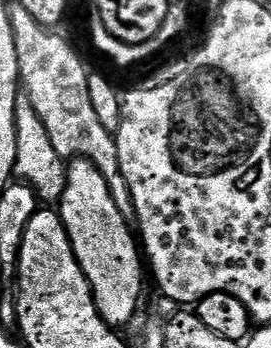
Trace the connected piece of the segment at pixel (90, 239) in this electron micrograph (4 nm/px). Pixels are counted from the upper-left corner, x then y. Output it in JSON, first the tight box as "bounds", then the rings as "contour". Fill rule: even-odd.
{"bounds":[57,159,145,329],"contour":[[[73,159],[67,163],[67,184],[63,196],[59,198],[57,210],[69,233],[73,253],[89,281],[100,317],[111,328],[123,329],[123,326],[134,317],[135,310],[139,307],[139,298],[143,295],[145,263],[141,258],[141,247],[137,242],[136,232],[121,213],[121,209],[117,209],[117,201],[113,201],[109,193],[109,185],[105,177],[101,177],[101,169],[97,169],[97,165],[93,165],[88,159]]]}

